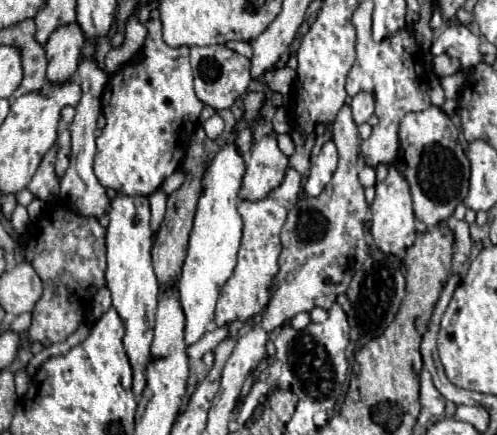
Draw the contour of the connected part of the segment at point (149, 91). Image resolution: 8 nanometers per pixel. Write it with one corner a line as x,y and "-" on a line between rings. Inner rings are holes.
159,18
147,20
145,28
149,34
147,34
145,44
141,48
143,60
137,64
129,62
117,72
117,74
137,74
137,76
135,78
131,76
127,82
123,82
121,90
115,90
109,84
101,96
101,106
103,106
103,114
107,118
107,124
101,132
101,136
97,138
97,154
95,154
95,176
97,176
97,180
105,188
113,188
113,190
129,194
129,196
153,194
155,190
159,190
161,182
181,166
181,162
185,160
187,146
189,146
189,136
199,126
197,120
199,120
201,110
203,110
203,104
201,104
201,100
197,100
197,94
193,90
193,72
191,72
191,64
189,64
189,48
185,48
185,46
169,48
163,42

